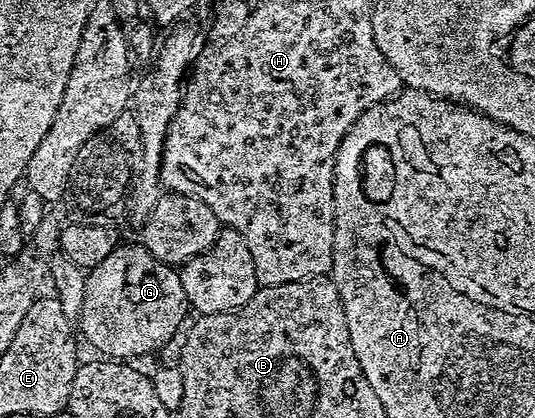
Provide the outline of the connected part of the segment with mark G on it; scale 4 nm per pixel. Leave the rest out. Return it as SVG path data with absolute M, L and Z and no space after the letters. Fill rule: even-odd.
M120 243L98 267L87 270L86 297L82 299L78 329L100 352L97 354L108 359L136 359L132 357L152 353L162 348L176 332L179 334L187 313L190 306L186 291L182 291L179 272L150 255L143 243Z

